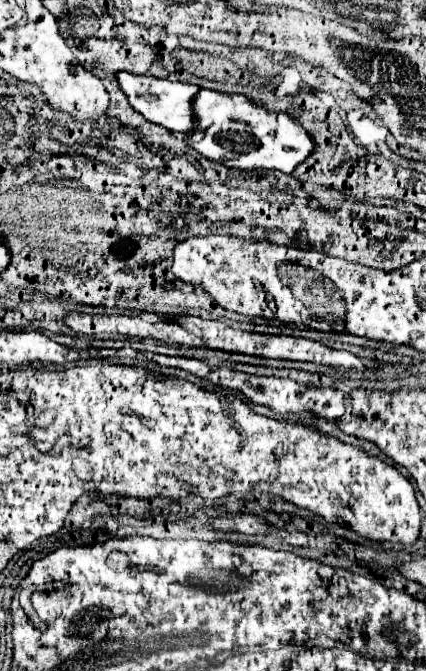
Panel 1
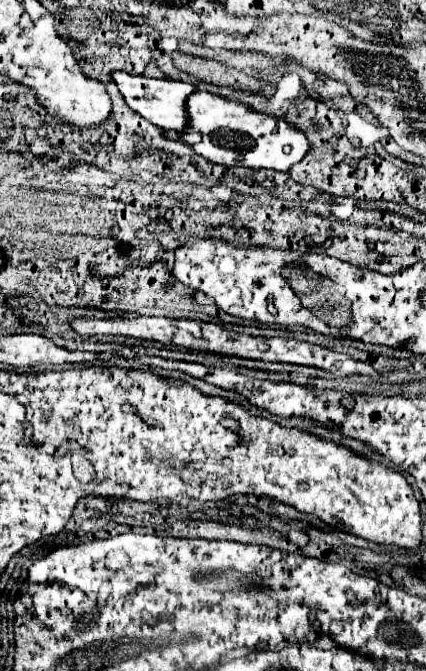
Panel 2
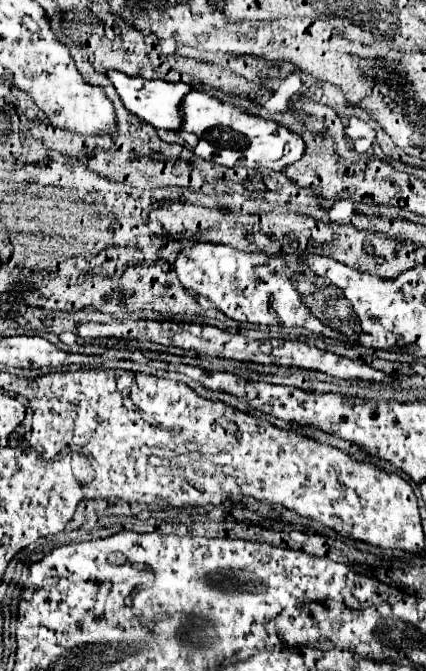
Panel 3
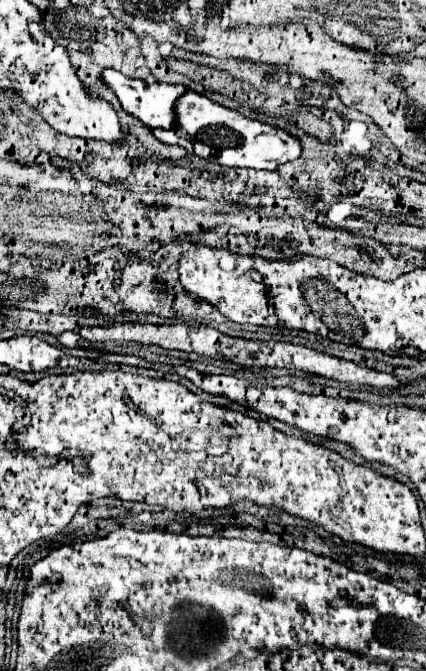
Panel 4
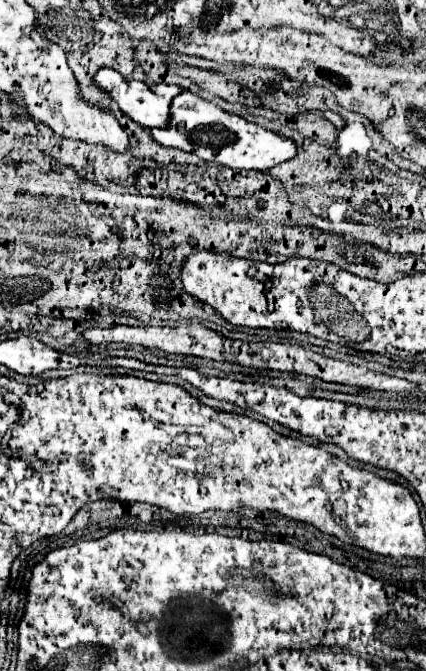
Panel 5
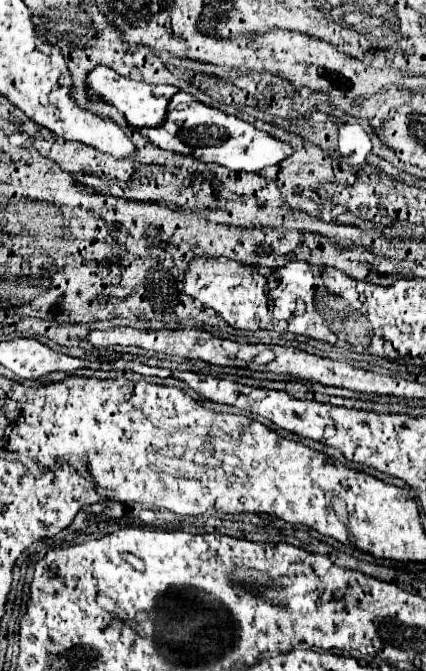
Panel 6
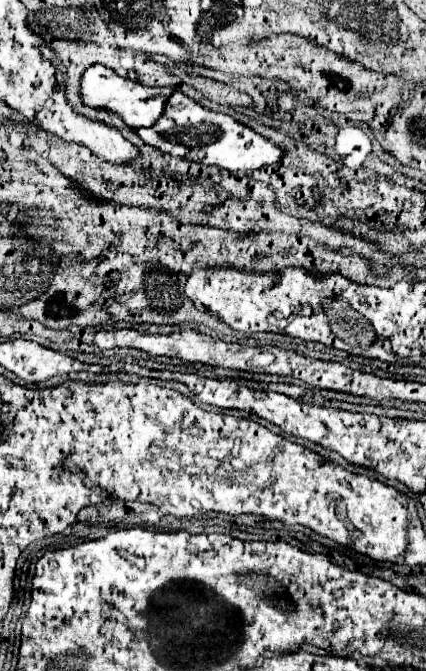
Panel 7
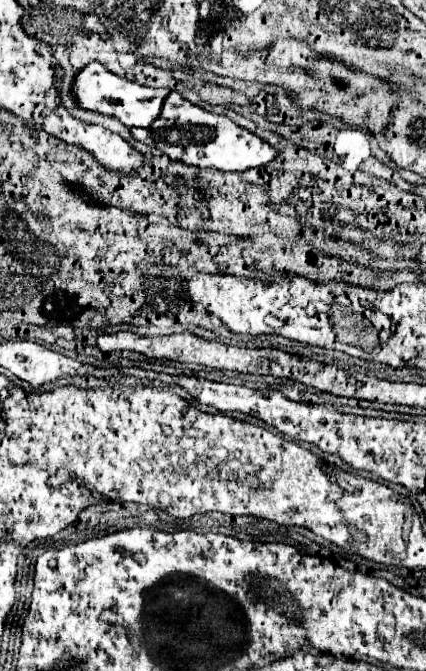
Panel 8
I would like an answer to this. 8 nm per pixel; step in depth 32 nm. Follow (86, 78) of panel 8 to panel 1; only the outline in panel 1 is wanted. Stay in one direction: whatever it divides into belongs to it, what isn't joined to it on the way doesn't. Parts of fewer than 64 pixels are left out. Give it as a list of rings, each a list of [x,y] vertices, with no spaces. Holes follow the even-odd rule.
[[[120,72],[118,82],[122,92],[128,96],[134,110],[138,110],[146,120],[160,124],[172,132],[192,132],[196,128],[196,116],[192,112],[192,102],[200,92],[200,86],[180,82],[180,80],[164,80],[154,76],[136,76],[130,72]]]

